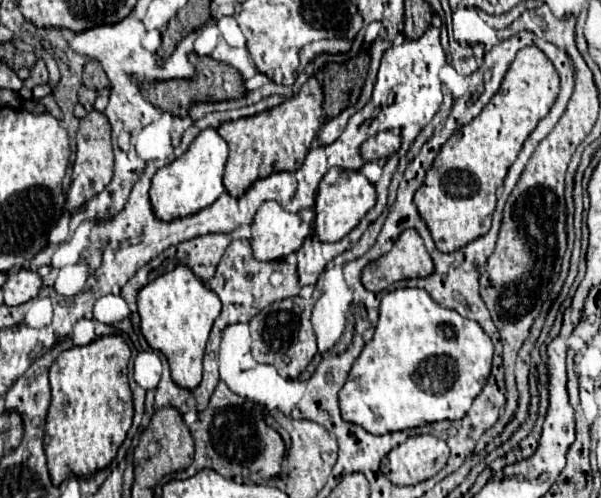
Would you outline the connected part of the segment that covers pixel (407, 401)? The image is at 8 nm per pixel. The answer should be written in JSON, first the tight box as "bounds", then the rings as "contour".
{"bounds":[339,289,493,435],"contour":[[[423,289],[389,291],[381,299],[375,335],[355,359],[349,377],[339,391],[341,417],[353,425],[361,425],[373,435],[419,427],[421,421],[433,423],[443,419],[463,419],[473,399],[487,383],[491,359],[493,343],[477,321],[465,319],[453,309],[443,309]]]}

